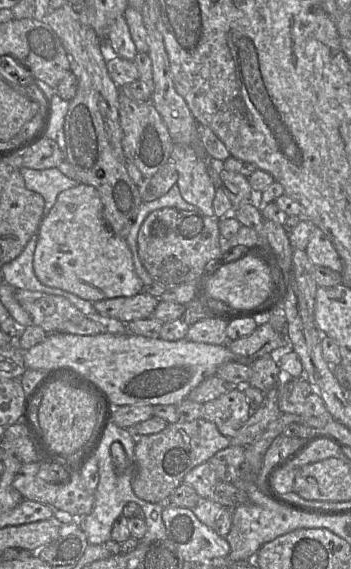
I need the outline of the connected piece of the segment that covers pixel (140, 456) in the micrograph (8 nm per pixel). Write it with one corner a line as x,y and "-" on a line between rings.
202,417
190,422
171,423
159,433
136,437
132,488
136,496
151,503
167,503
186,474
231,445
229,437
220,433
213,422

